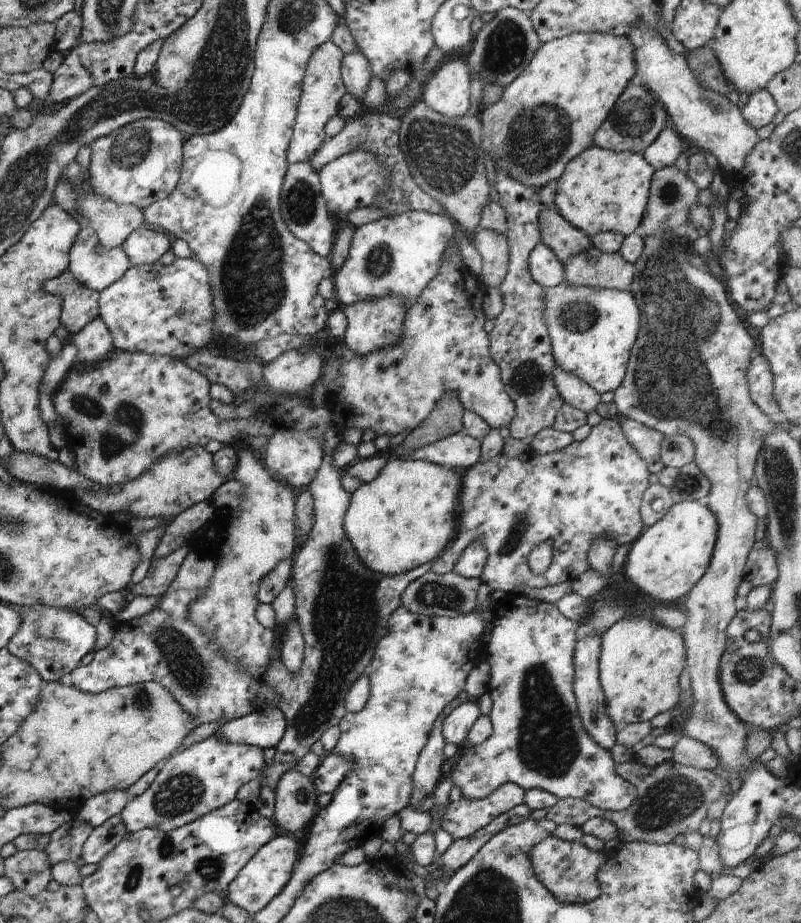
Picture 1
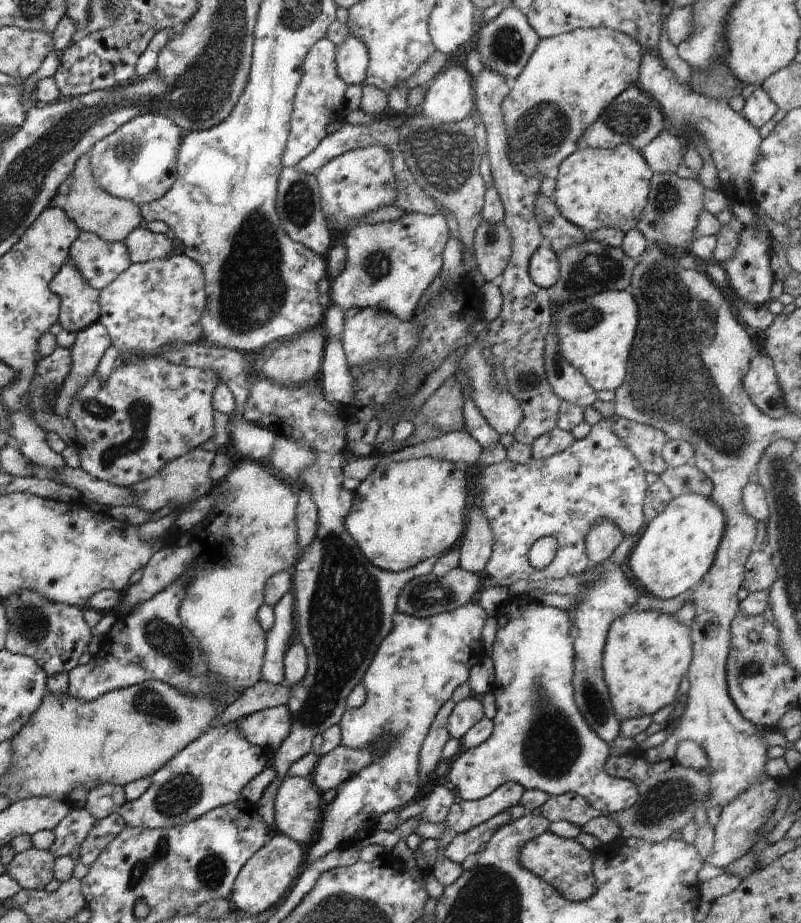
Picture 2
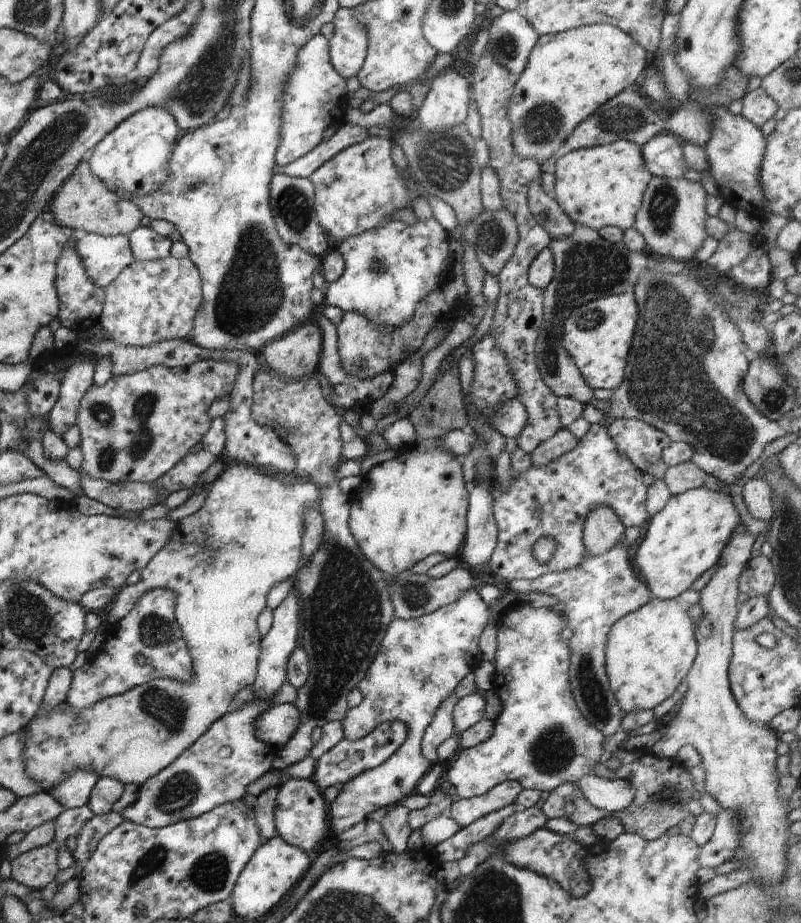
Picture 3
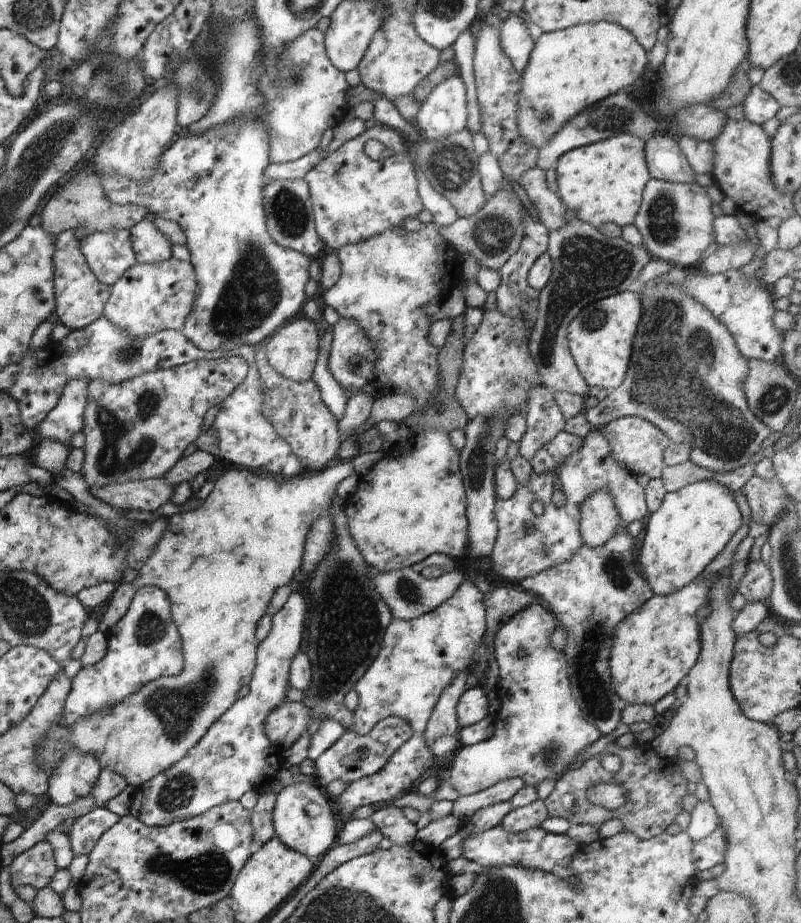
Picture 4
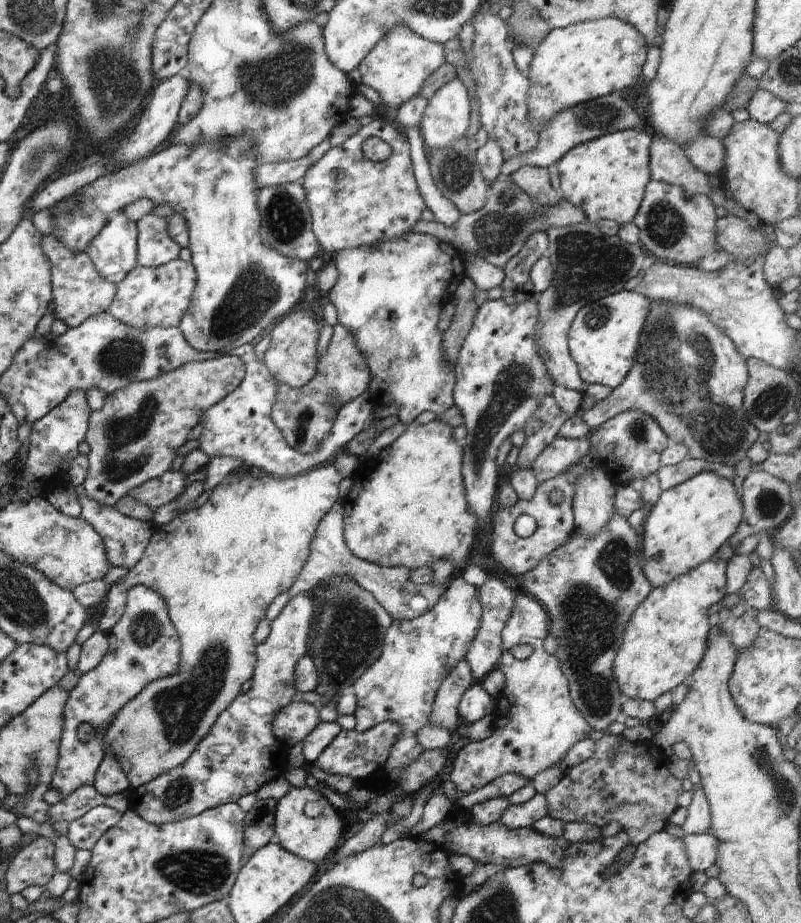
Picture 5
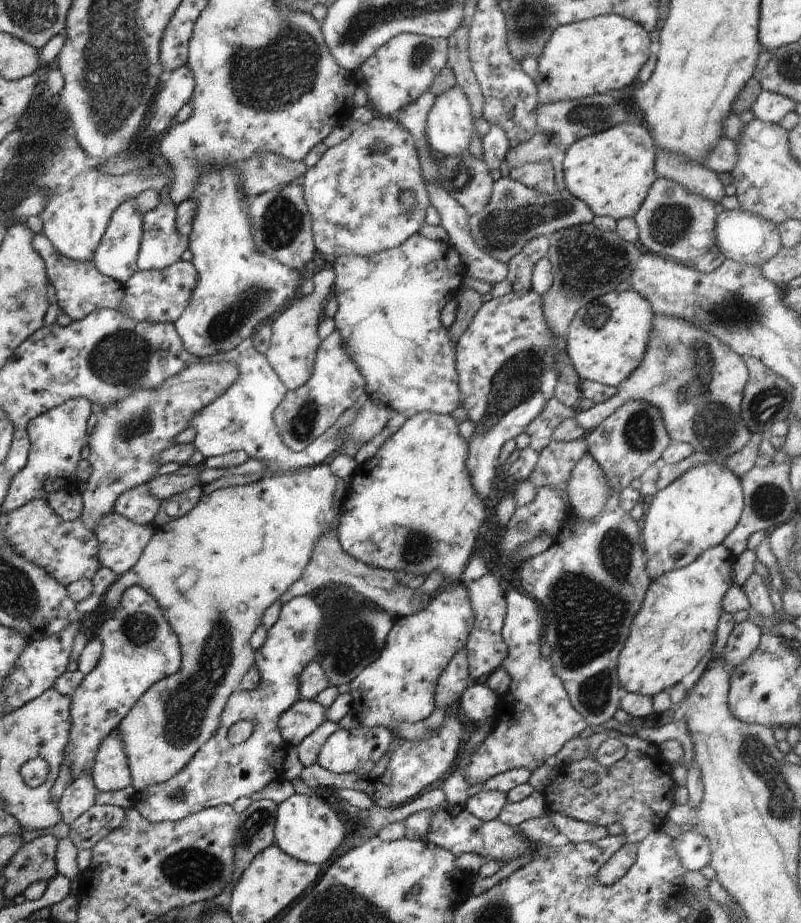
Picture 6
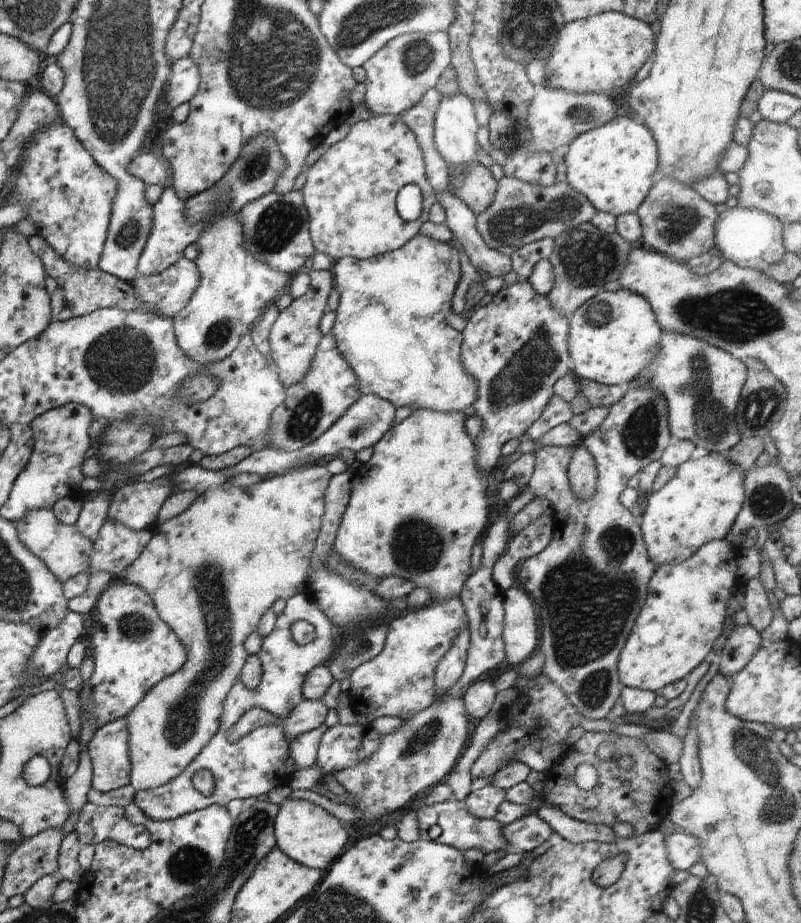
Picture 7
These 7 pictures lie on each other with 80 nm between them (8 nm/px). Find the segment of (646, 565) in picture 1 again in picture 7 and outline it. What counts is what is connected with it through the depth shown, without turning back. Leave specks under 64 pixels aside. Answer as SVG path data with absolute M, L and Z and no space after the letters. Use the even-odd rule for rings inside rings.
M706 455L697 460L688 459L678 466L676 474L659 490L643 496L646 510L639 523L648 556L656 567L686 562L701 546L716 539L724 539L742 510L745 497L744 470L732 464L728 457Z

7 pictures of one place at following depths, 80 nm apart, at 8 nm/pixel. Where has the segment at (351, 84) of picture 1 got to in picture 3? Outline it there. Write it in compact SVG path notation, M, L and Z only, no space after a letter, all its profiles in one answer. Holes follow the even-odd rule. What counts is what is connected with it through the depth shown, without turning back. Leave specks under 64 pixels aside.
M340 7L335 14L332 24L335 26L333 37L329 40L330 60L338 74L348 80L357 77L367 55L367 28L362 25L353 15L352 9Z

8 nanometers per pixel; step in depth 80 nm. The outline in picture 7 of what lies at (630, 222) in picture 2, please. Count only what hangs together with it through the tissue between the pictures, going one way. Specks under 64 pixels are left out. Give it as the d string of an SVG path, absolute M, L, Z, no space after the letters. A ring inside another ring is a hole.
M616 117L600 128L578 135L570 144L566 160L567 183L576 192L583 194L597 211L620 215L632 214L648 194L652 186L652 175L659 167L657 144L652 131L628 117Z

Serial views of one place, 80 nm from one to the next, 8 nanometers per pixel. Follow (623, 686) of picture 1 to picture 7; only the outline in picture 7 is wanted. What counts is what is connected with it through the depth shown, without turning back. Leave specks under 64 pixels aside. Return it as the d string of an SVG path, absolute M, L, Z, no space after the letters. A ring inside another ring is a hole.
M716 539L701 546L686 562L656 568L648 583L646 600L619 656L619 679L625 687L658 693L674 681L684 679L710 654L714 640L723 633L722 626L728 617L726 604L732 586L738 583L738 557L737 548L724 539Z

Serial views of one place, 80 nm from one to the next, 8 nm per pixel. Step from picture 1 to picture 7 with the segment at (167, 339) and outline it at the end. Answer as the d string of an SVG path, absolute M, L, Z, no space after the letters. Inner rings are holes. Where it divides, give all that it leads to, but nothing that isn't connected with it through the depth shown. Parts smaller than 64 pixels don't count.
M184 256L172 266L166 267L160 274L150 276L138 274L131 282L134 294L142 304L141 310L136 311L173 319L192 298L199 282L200 273L197 266L194 261L188 260Z

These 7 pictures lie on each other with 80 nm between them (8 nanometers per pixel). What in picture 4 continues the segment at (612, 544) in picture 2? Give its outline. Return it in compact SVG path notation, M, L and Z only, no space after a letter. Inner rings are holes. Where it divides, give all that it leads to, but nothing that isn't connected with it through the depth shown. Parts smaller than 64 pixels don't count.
M595 491L580 506L579 531L584 545L601 547L624 524L607 491Z

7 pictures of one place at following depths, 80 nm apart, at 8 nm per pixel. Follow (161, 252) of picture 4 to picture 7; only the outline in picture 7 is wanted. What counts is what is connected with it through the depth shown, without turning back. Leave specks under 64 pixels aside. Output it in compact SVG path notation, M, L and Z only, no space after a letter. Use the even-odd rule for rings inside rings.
M164 189L160 200L153 206L151 229L142 254L138 259L137 271L140 275L160 274L166 267L172 266L183 257L184 249L196 242L199 234L204 230L202 223L190 225L185 217L186 199L179 199L174 189Z

